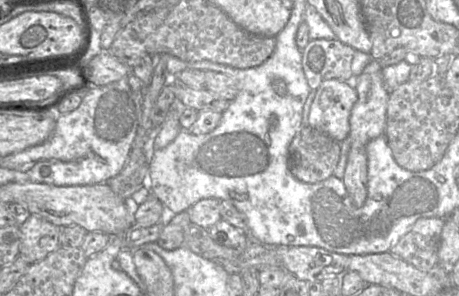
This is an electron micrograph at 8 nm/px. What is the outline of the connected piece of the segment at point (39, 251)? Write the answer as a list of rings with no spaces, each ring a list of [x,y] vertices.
[[[29,215],[20,225],[20,231],[19,258],[22,258],[29,265],[44,259],[59,248],[60,227],[38,215]]]

